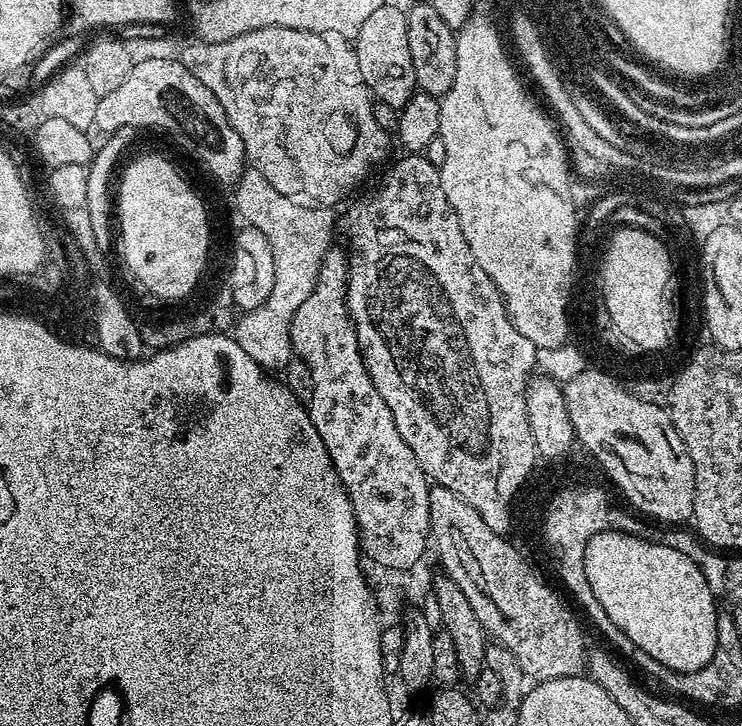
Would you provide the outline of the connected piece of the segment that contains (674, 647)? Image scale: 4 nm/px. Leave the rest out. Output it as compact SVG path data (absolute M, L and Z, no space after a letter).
M599 532L594 534L594 538L590 538L590 542L586 546L584 566L594 597L602 604L606 614L610 614L610 622L614 622L614 626L618 626L618 630L622 630L626 634L626 638L630 638L630 642L634 642L634 646L646 650L646 654L650 654L650 658L654 658L662 666L666 666L675 672L697 671L710 662L716 648L718 601L713 596L700 567L694 562L690 562L690 558L686 558L686 554L682 554L678 550L670 550L670 546L662 546L652 540L643 540L637 536L631 536L629 532Z

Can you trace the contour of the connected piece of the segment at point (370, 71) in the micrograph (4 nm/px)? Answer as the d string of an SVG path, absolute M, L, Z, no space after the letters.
M387 2L366 18L354 39L354 51L358 58L358 70L362 70L362 78L373 97L397 110L404 108L406 102L410 102L412 93L417 91L405 9L395 8L392 2Z

